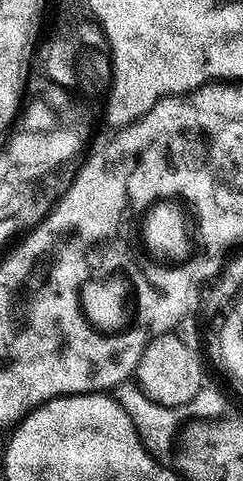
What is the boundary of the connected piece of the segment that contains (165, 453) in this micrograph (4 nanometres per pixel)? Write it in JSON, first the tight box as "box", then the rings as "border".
{"box":[113,382,227,465],"border":[[[124,382],[113,390],[113,395],[117,403],[125,410],[130,418],[138,440],[144,446],[146,452],[154,457],[162,465],[168,465],[173,458],[173,449],[178,437],[179,427],[189,419],[220,419],[226,412],[227,404],[221,391],[213,388],[210,384],[205,384],[199,388],[197,394],[190,399],[187,404],[182,404],[177,408],[161,406],[153,402],[139,388],[136,383]]]}

